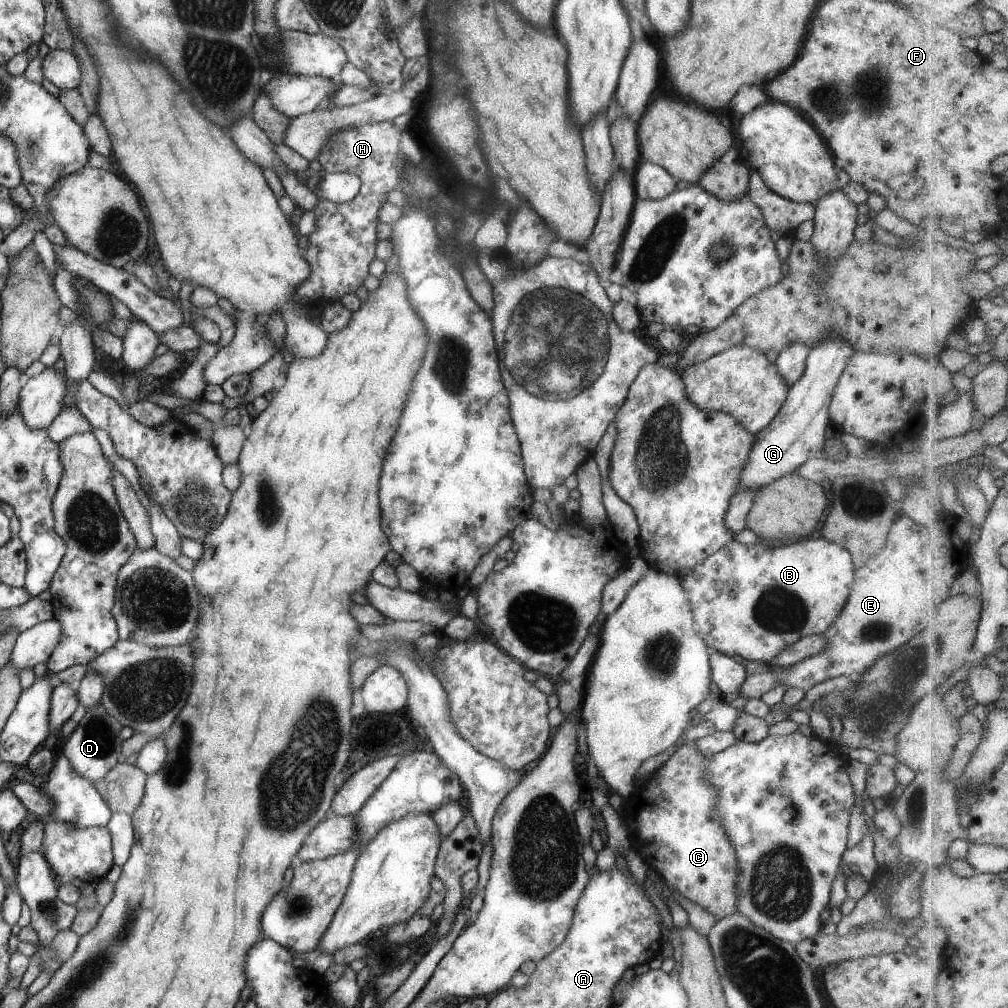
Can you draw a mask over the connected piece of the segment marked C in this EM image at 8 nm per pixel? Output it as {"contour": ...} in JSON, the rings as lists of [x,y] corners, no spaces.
{"contour":[[[690,741],[678,747],[644,781],[634,785],[629,798],[621,798],[622,819],[629,834],[631,848],[658,873],[667,889],[687,898],[693,904],[698,904],[718,921],[737,912],[734,884],[738,868],[734,848],[728,836],[724,836],[722,826],[712,815],[716,792],[702,775],[702,767],[711,754],[698,751],[694,742]]]}

